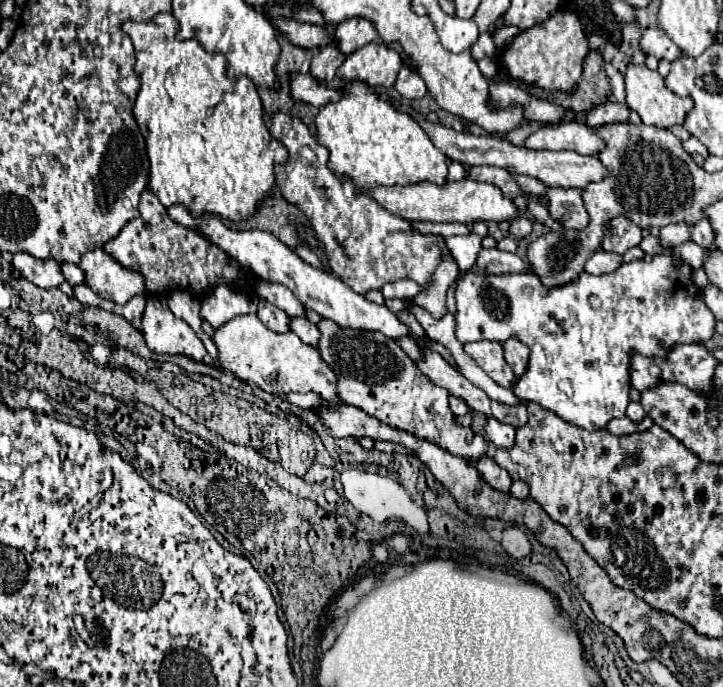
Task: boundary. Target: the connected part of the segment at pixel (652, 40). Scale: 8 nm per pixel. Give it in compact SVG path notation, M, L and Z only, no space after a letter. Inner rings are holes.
M649 27L639 43L641 51L645 51L647 55L655 55L657 59L667 59L667 61L675 61L679 57L683 57L683 51L679 51L679 47L675 47L675 43L667 37L667 33L659 27Z

